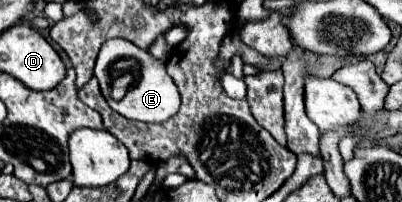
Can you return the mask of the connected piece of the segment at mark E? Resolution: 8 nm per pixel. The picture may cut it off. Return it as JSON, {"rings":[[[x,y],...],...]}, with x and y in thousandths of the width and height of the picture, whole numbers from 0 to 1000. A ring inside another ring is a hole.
{"rings":[[[274,193],[254,223],[244,292],[239,292],[234,371],[249,401],[249,441],[269,500],[269,520],[284,550],[294,550],[299,569],[313,569],[318,589],[358,599],[358,609],[403,609],[403,599],[423,589],[428,569],[438,569],[438,550],[448,530],[448,460],[443,460],[443,431],[433,421],[428,381],[413,361],[413,312],[378,282],[363,243],[348,243],[343,223],[323,213],[318,193]],[[303,371],[323,371],[328,411],[318,421],[308,480],[299,500],[289,500],[289,490],[279,490],[279,421],[284,421],[284,391],[294,391]]]}

